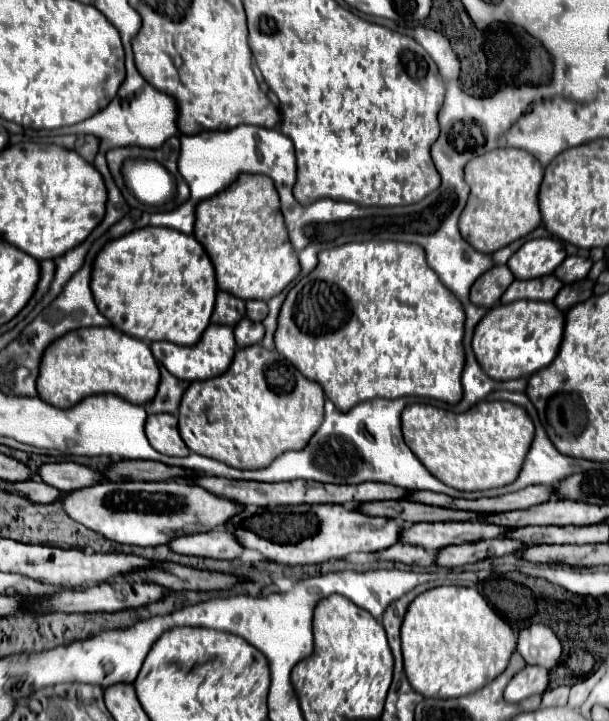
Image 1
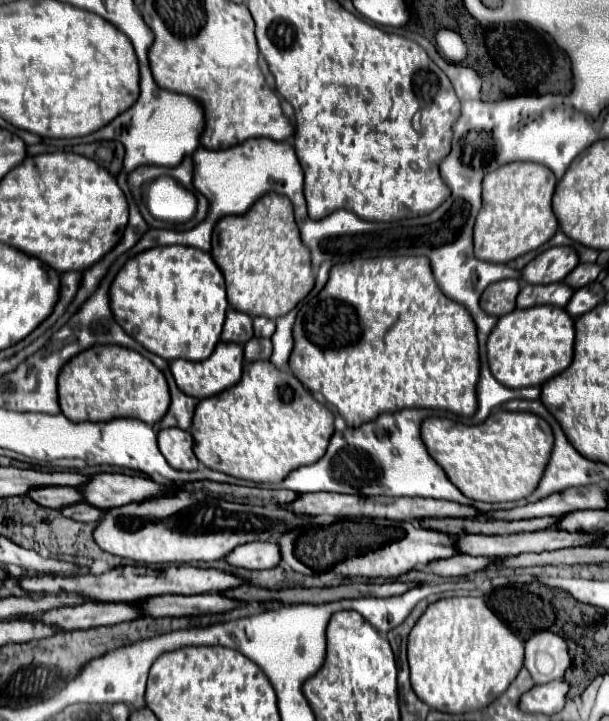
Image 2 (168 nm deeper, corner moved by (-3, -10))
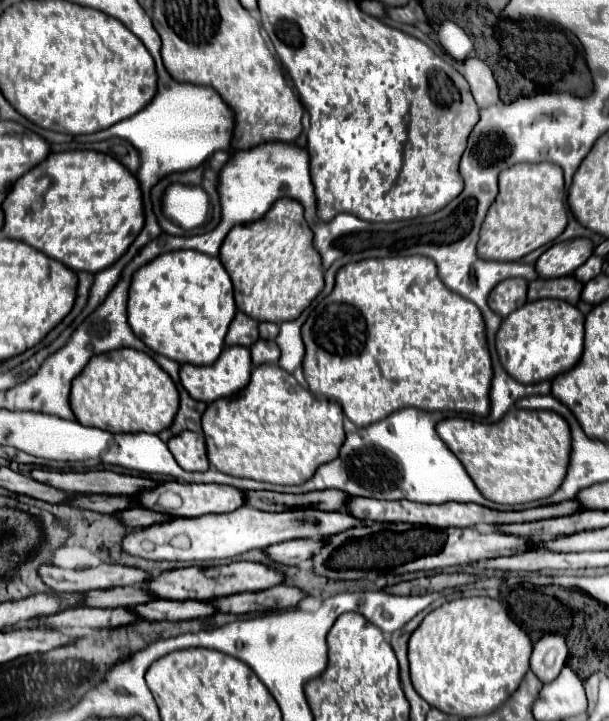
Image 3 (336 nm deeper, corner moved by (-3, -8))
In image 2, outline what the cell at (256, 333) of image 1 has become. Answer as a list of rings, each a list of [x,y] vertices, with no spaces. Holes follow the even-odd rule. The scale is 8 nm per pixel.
[[[252,338],[252,342],[244,344],[244,358],[252,360],[268,360],[272,354],[272,342],[268,338]]]

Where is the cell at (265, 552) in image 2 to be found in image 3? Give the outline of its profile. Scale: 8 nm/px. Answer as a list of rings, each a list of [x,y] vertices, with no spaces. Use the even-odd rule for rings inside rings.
[[[306,538],[306,540],[288,540],[288,542],[268,546],[266,552],[268,556],[272,556],[272,560],[280,564],[300,564],[306,562],[308,556],[316,552],[316,548],[320,548],[320,542]]]

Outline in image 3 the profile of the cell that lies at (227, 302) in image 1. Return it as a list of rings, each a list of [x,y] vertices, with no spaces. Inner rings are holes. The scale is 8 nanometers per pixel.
[[[238,312],[236,318],[230,324],[228,336],[226,336],[226,344],[228,346],[252,346],[258,340],[258,320]]]

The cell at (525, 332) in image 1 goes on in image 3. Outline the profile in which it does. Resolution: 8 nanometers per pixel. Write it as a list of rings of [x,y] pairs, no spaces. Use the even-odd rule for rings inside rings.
[[[534,300],[508,318],[496,334],[496,350],[506,372],[522,384],[534,384],[558,376],[576,366],[584,350],[584,314],[564,300]]]

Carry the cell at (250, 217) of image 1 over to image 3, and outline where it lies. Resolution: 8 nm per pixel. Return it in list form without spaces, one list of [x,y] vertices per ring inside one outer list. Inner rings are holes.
[[[280,198],[270,212],[250,224],[234,226],[222,248],[220,260],[234,284],[234,298],[240,312],[260,322],[296,320],[324,288],[322,260],[312,244],[312,230],[304,220],[298,200]]]

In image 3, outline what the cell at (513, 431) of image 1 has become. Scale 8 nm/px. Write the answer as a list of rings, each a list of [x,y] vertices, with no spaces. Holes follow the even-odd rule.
[[[510,408],[496,424],[466,418],[446,418],[436,426],[438,436],[468,468],[478,490],[498,504],[528,504],[552,496],[568,472],[572,434],[568,422],[550,410]]]

